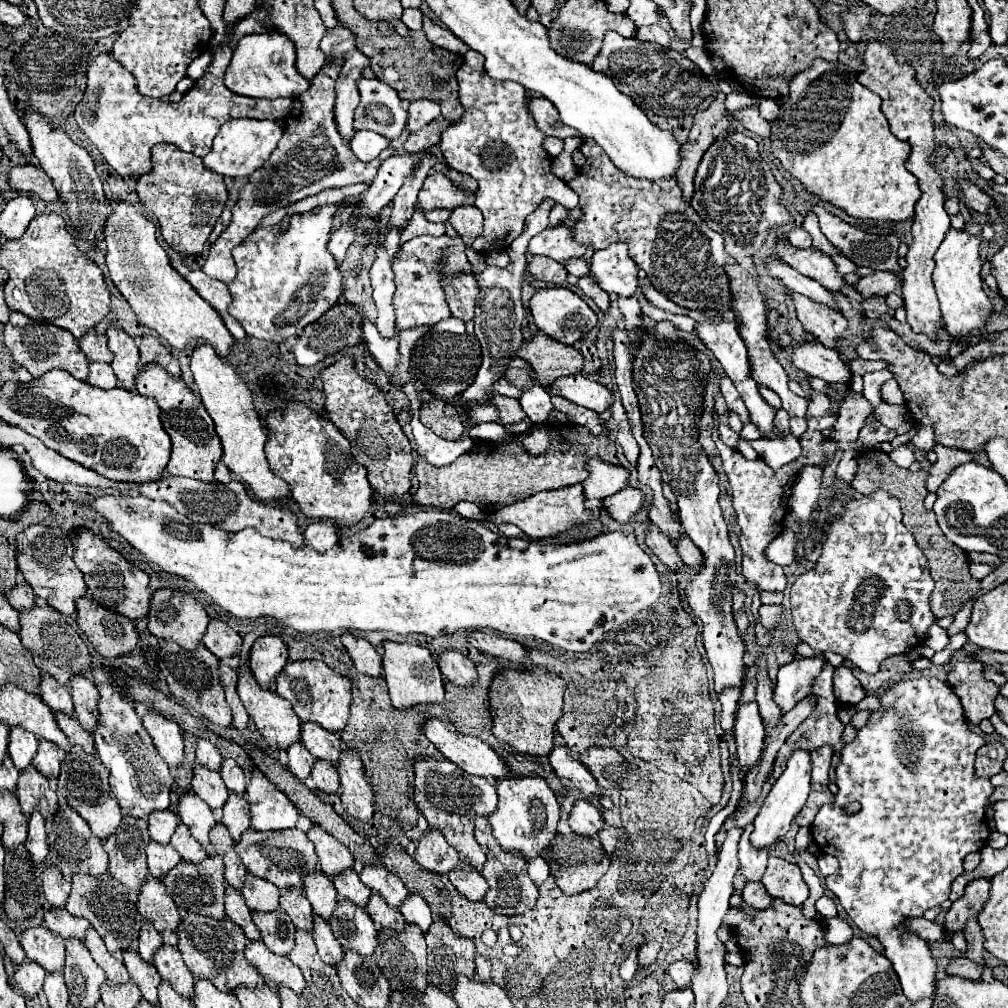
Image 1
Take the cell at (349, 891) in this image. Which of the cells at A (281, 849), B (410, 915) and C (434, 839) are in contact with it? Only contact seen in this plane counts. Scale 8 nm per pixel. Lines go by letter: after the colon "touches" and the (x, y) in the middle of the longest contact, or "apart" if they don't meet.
A: apart
B: apart
C: apart

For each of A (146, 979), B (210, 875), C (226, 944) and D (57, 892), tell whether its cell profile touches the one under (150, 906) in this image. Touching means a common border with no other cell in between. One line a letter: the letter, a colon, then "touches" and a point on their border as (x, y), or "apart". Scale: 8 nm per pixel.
A: apart
B: touches (170, 894)
C: touches (181, 921)
D: apart

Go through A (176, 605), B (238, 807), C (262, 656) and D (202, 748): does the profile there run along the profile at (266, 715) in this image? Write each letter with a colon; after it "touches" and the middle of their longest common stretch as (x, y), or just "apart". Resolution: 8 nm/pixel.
A: apart
B: apart
C: touches (258, 683)
D: apart

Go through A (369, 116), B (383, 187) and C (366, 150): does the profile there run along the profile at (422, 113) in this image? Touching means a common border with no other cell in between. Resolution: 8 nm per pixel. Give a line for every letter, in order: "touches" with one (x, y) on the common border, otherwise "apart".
A: touches (407, 116)
B: apart
C: apart

